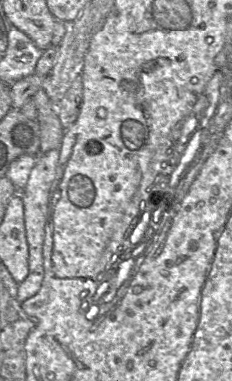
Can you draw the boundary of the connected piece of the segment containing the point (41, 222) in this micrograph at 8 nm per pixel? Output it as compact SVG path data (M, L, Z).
M54 149L38 155L26 187L24 190L18 192L24 204L24 223L29 248L29 273L26 279L18 284L18 294L16 297L21 303L37 294L44 279L43 244L45 238L45 224L51 186L56 178L60 151L61 149Z

